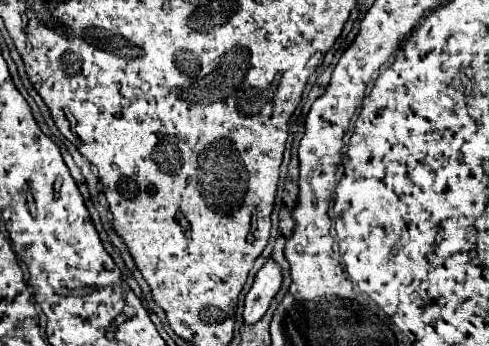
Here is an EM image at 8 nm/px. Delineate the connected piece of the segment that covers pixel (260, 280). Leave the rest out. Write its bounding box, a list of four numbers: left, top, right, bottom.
[243,259,281,325]

